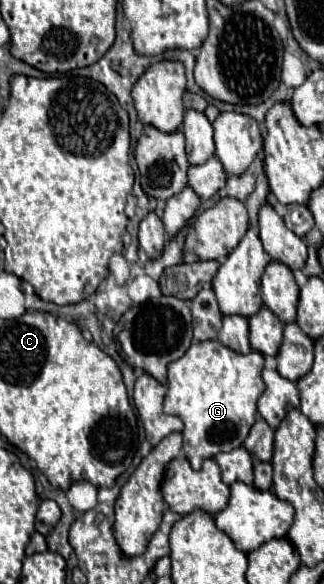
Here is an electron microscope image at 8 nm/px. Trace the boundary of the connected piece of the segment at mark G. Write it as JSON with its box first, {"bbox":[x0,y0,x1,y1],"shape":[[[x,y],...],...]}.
{"bbox":[163,341,265,469],"shape":[[[219,341],[193,343],[179,361],[169,365],[169,389],[163,411],[181,417],[185,425],[183,449],[193,469],[201,469],[205,459],[211,459],[221,451],[243,447],[249,429],[257,419],[257,399],[265,391],[261,371],[261,353],[253,351],[249,355],[239,355],[219,345]]]}

